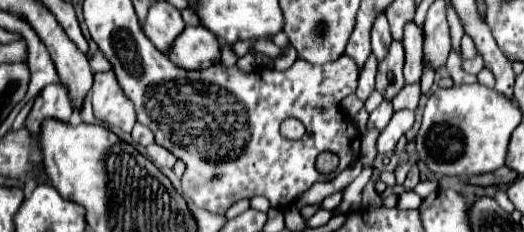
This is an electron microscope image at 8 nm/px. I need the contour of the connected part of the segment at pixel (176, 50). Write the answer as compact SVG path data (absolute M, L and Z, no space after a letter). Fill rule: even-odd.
M187 26L171 46L171 62L185 70L209 68L221 60L221 44L205 26Z

